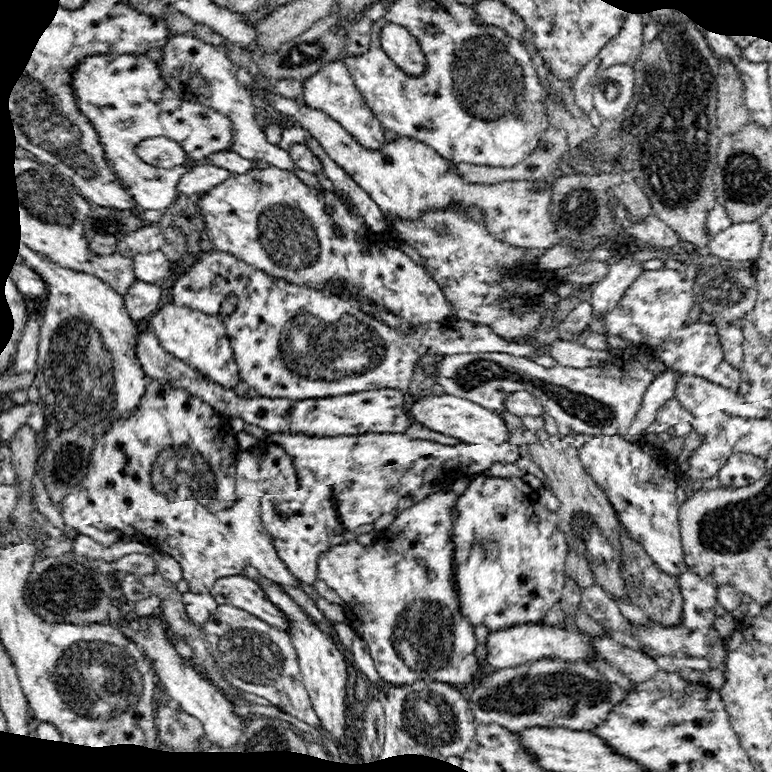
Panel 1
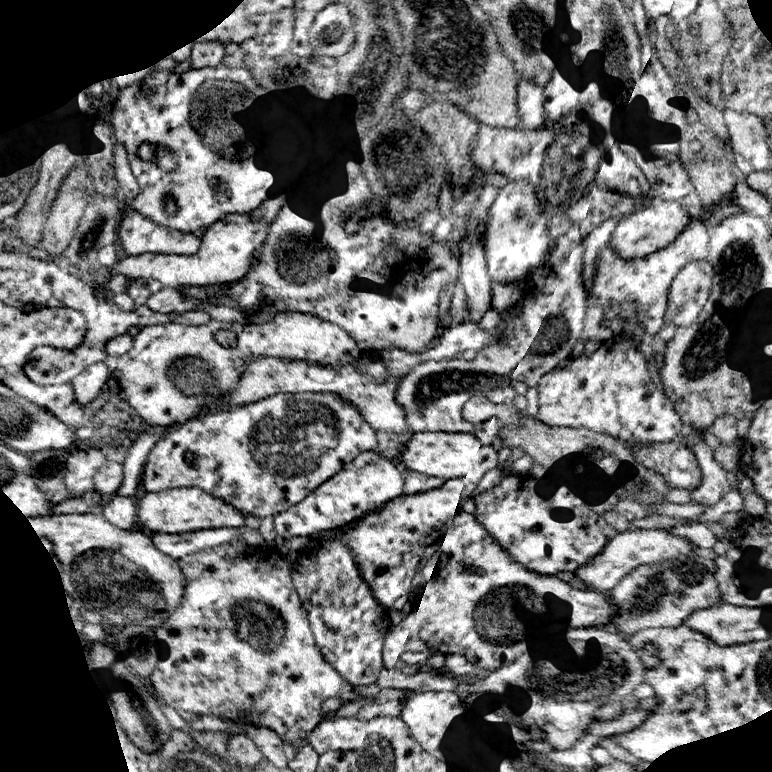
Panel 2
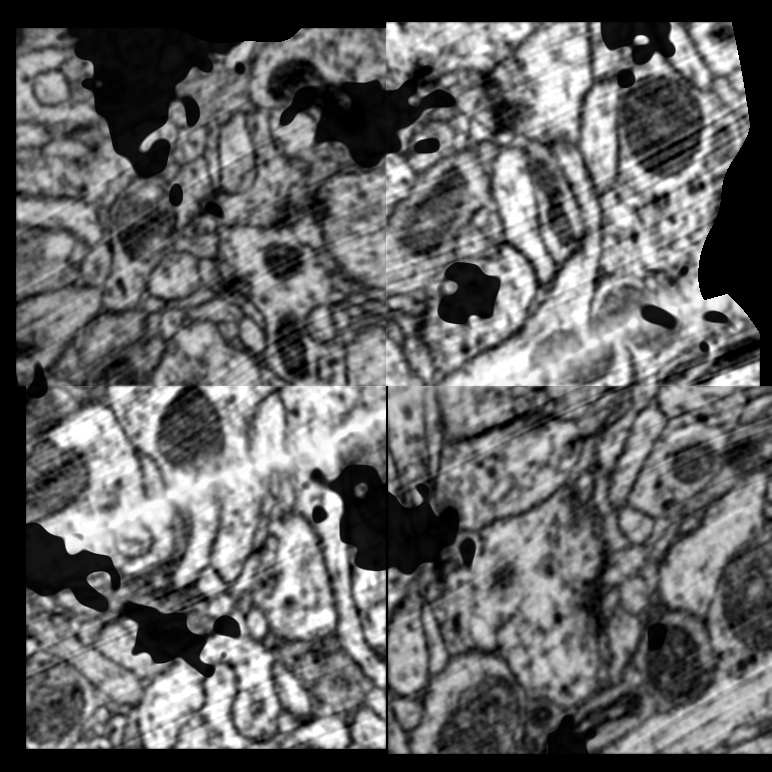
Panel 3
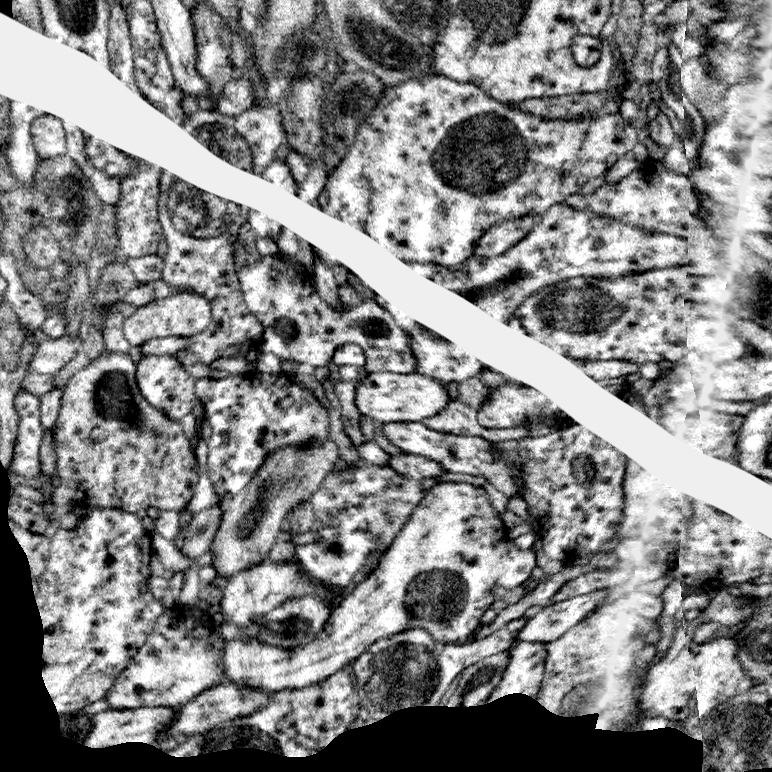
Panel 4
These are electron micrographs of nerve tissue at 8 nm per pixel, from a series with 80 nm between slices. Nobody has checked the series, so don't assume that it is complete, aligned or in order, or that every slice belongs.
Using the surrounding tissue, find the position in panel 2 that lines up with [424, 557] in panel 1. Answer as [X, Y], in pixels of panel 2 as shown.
[471, 566]

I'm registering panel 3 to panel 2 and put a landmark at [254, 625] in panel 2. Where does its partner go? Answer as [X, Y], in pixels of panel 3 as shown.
[506, 584]

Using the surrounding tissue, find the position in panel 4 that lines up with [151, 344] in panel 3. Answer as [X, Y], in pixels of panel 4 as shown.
[332, 146]

